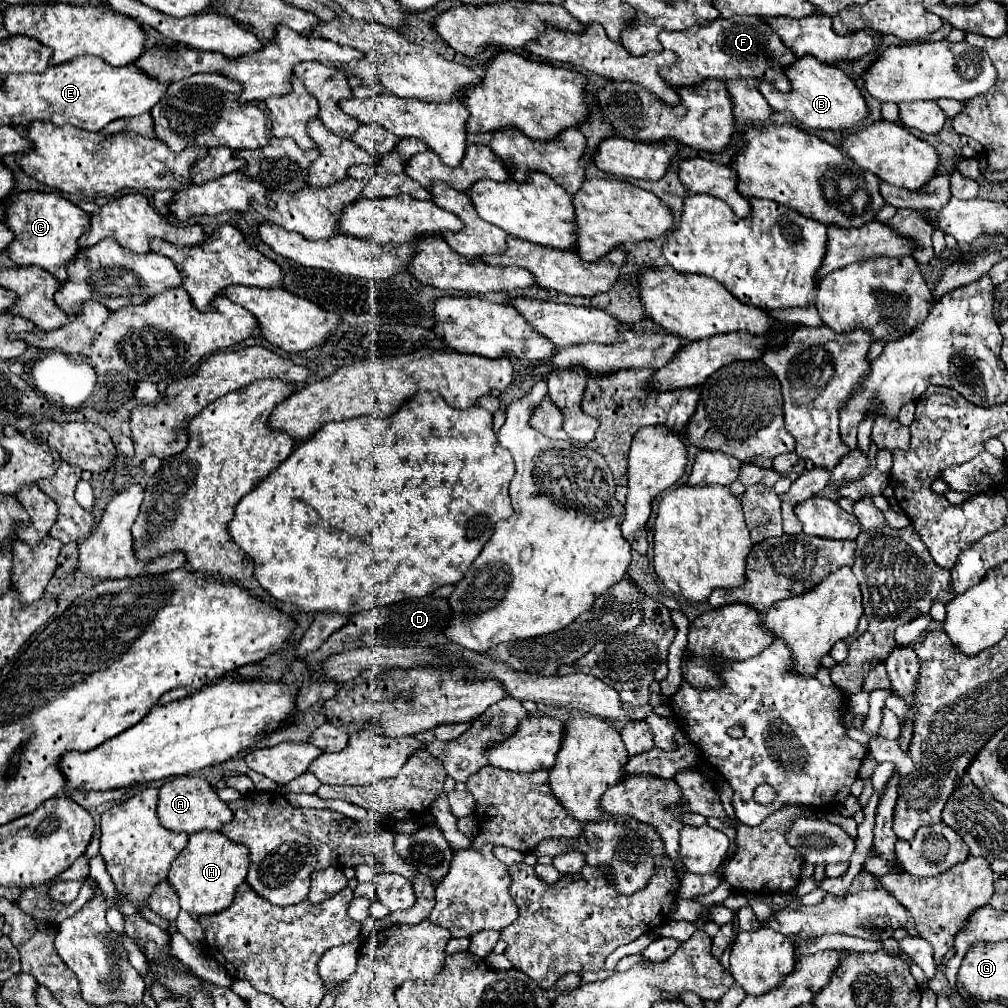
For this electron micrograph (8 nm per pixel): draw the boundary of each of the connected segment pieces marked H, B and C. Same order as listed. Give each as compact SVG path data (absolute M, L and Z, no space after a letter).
M198 831L196 835L190 835L188 847L172 863L168 875L168 881L178 891L180 909L196 919L228 909L236 897L238 887L246 879L248 863L248 849L240 843L224 839L224 835L218 831Z
M800 57L788 73L792 83L792 93L782 93L774 89L770 83L760 83L760 91L768 99L774 111L788 111L796 121L804 123L812 129L830 129L830 131L846 131L864 123L870 115L870 107L862 97L856 83L836 65L824 65L816 57Z
M22 191L12 193L4 201L6 209L6 225L14 233L14 241L8 245L8 257L20 265L38 265L52 273L60 283L68 279L66 263L78 253L78 237L88 231L88 213L78 205L56 193L38 193L38 191Z

